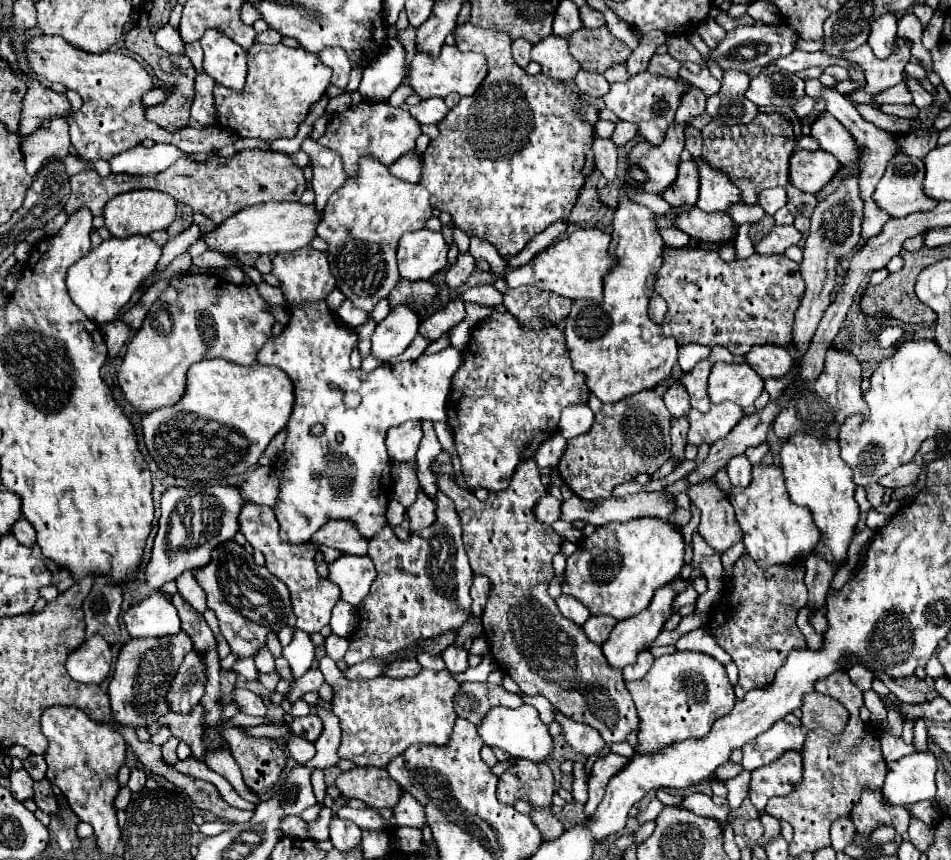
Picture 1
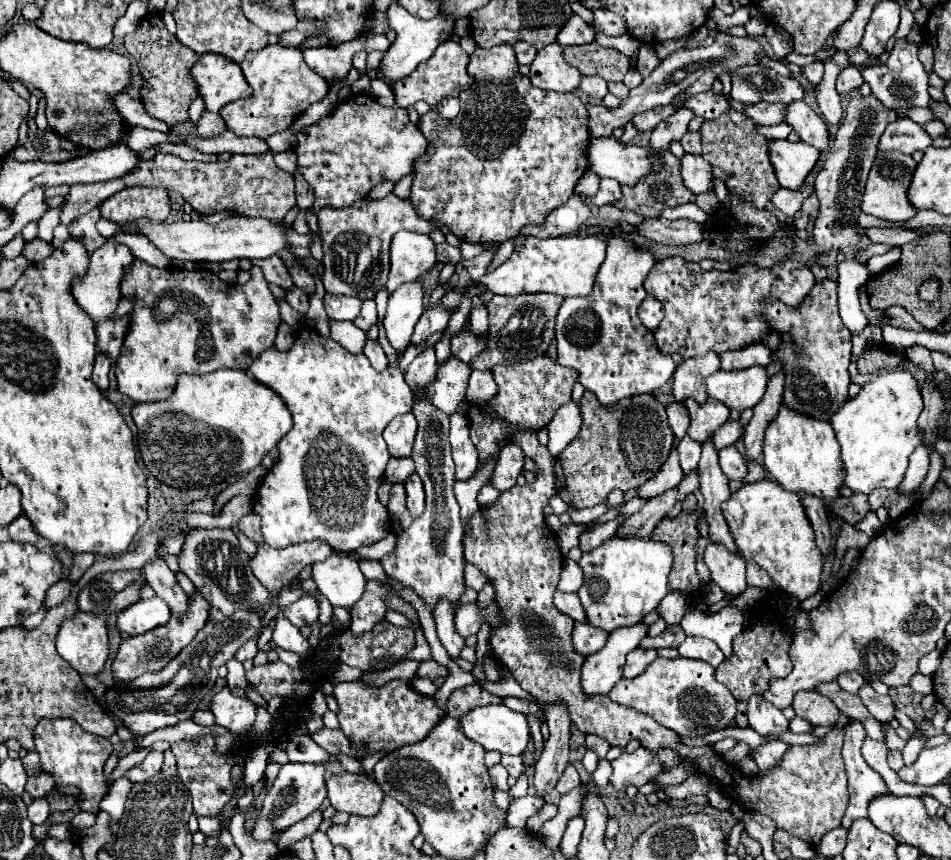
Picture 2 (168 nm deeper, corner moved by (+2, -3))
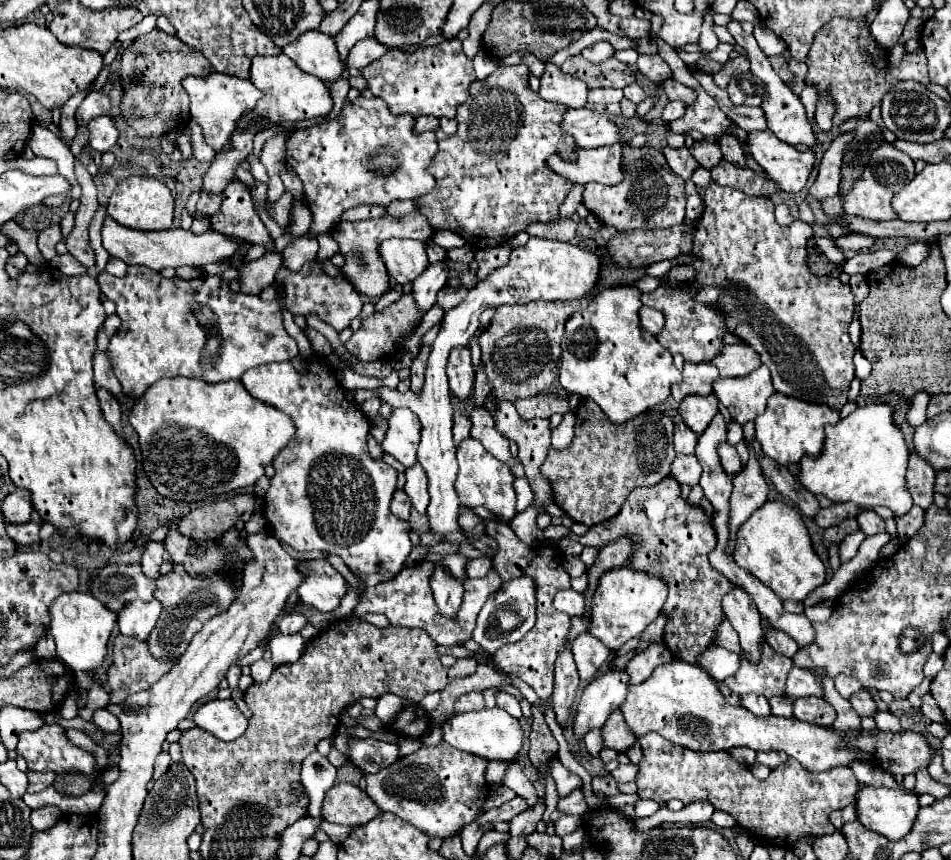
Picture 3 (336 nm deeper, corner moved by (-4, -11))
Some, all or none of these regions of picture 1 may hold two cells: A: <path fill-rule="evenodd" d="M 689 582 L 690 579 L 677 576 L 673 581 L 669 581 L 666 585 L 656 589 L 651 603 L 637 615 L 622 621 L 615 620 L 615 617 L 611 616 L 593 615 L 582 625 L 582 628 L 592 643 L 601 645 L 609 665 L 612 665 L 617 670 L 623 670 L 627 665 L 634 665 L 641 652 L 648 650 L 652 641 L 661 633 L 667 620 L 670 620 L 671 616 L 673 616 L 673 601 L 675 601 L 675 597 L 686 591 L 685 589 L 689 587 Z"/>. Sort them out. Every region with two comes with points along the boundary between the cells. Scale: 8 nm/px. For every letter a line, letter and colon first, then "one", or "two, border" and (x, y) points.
A: two, border (618, 621), (609, 633), (601, 645)

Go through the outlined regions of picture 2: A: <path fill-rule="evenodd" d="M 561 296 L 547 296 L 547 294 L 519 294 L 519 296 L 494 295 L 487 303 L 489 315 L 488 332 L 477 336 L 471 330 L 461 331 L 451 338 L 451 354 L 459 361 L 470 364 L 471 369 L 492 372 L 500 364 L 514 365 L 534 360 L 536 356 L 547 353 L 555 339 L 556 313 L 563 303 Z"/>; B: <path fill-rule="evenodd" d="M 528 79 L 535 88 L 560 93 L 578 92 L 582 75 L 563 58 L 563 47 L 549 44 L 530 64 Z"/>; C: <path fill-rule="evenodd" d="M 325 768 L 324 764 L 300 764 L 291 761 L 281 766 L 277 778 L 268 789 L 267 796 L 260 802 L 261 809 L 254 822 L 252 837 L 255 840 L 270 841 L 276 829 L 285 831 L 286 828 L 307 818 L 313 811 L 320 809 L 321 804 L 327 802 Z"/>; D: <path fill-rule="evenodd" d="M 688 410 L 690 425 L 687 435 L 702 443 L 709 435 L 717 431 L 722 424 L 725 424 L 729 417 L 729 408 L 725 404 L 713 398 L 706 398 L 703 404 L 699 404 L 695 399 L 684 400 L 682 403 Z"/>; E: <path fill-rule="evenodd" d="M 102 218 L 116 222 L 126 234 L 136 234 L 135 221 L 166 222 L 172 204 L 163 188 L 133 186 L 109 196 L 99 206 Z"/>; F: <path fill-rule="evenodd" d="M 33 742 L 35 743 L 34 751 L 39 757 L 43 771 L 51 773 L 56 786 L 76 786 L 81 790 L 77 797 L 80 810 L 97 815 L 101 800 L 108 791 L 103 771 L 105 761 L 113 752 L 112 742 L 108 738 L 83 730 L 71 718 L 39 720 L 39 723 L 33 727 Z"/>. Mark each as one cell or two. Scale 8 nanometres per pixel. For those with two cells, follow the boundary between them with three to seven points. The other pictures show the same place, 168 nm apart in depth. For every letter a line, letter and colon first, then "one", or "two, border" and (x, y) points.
A: two, border (487, 332), (485, 347), (468, 363)
B: one
C: one
D: one
E: one
F: one

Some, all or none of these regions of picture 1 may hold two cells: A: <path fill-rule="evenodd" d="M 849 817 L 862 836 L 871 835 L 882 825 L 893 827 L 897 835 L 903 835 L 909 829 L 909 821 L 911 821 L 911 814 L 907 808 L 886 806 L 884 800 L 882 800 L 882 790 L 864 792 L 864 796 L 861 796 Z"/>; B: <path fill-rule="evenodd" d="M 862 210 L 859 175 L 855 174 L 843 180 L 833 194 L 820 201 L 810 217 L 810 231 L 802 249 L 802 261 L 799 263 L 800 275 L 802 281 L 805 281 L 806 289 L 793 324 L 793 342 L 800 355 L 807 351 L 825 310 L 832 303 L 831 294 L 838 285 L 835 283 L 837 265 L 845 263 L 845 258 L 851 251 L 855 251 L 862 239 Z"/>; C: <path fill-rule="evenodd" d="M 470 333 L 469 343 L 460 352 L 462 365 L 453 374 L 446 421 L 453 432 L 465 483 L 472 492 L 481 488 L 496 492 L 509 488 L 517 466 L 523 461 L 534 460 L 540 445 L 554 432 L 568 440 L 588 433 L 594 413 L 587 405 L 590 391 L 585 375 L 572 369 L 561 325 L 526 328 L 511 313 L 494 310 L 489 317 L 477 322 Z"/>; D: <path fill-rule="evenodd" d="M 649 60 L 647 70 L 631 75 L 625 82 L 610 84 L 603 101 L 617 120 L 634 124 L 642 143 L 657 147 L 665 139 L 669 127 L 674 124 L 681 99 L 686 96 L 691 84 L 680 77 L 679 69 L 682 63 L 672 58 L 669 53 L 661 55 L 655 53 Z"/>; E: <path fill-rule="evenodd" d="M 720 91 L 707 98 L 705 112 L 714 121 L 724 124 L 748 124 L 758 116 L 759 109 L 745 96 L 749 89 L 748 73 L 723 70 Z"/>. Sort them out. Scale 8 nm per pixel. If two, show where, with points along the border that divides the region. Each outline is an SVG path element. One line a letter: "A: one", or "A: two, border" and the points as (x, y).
A: one
B: one
C: two, border (586, 404), (569, 405), (559, 417), (558, 431)
D: two, border (646, 70), (678, 78), (681, 81), (685, 80)
E: one

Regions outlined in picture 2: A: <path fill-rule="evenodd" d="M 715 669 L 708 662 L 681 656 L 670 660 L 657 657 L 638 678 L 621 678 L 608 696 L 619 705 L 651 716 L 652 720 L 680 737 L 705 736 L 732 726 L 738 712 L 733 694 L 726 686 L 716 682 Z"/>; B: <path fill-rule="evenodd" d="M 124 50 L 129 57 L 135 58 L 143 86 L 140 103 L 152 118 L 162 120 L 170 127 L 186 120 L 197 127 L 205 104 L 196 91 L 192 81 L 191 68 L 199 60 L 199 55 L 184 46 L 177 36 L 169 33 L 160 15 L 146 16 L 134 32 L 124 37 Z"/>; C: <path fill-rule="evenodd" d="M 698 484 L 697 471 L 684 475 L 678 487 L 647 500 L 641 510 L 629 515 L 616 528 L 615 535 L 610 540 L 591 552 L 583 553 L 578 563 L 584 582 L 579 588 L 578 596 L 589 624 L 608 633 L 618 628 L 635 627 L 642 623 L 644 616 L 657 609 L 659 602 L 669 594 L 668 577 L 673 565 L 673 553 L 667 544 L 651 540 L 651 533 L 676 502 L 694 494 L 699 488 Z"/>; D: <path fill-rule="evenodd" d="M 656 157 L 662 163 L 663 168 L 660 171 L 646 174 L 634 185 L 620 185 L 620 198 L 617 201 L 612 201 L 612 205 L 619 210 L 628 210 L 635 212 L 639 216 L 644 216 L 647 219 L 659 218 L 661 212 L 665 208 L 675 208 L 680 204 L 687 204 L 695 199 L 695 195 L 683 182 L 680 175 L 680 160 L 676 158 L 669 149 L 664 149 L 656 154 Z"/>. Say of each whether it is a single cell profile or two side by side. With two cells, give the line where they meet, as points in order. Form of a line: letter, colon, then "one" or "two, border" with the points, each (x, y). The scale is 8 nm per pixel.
A: one
B: two, border (198, 96), (188, 105), (188, 120)
C: two, border (614, 535), (619, 538), (649, 538)
D: one

